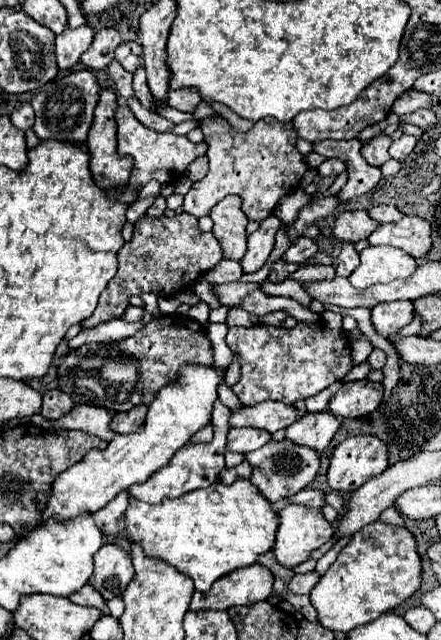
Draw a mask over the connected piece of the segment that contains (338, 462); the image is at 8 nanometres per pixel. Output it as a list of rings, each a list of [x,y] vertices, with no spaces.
[[[353,436],[335,448],[327,482],[331,490],[355,492],[387,466],[387,448],[377,436]]]

